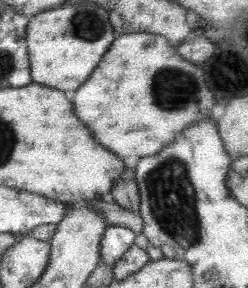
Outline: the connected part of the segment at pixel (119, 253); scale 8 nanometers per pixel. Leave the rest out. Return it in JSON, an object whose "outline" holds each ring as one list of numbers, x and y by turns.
{"outline":[[110,226,101,241,101,261,109,266,117,265,133,247,136,233,131,228]]}

